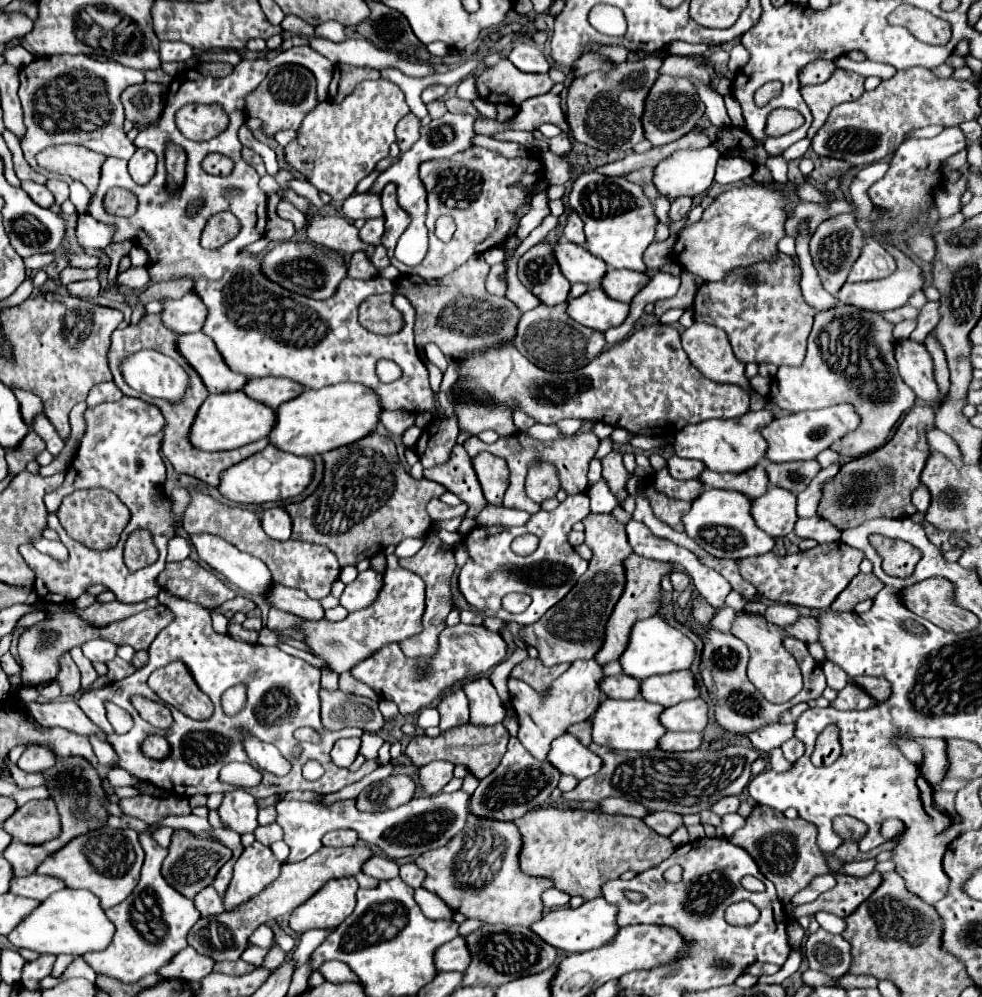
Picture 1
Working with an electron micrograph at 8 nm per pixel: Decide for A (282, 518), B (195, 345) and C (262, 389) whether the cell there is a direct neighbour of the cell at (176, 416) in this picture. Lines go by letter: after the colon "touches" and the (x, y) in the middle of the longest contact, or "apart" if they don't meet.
A: apart
B: touches (203, 382)
C: apart

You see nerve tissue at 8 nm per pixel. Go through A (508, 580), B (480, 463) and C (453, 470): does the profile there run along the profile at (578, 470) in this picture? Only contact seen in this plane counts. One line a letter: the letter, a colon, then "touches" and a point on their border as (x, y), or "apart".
A: touches (576, 493)
B: touches (507, 467)
C: touches (466, 451)

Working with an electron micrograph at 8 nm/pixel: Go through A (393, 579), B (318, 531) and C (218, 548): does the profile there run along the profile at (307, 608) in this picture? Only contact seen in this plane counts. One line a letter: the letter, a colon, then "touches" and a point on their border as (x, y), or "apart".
A: touches (296, 615)
B: apart
C: touches (268, 590)

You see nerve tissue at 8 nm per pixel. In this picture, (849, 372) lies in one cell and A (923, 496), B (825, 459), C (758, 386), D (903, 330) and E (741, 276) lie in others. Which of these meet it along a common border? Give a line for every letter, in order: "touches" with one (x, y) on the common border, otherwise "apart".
A: apart
B: touches (838, 452)
C: touches (770, 388)
D: touches (893, 334)
E: touches (806, 347)

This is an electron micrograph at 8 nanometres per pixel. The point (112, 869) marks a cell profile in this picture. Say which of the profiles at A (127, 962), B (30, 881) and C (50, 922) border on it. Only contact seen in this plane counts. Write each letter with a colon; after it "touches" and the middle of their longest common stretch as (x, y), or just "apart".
A: touches (139, 873)
B: touches (52, 876)
C: touches (90, 892)

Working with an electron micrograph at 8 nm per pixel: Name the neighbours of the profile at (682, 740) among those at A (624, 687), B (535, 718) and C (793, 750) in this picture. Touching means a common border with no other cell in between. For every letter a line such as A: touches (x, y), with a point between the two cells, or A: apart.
A: apart
B: apart
C: apart

